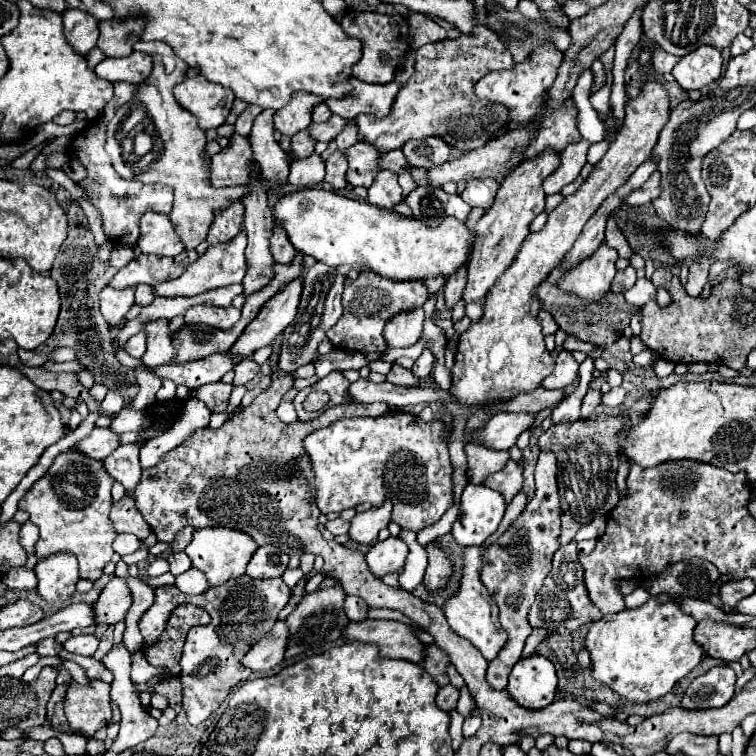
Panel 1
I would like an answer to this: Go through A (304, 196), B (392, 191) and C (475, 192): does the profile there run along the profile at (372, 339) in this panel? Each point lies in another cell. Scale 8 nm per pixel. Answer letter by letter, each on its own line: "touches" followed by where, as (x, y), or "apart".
A: touches (394, 279)
B: apart
C: apart

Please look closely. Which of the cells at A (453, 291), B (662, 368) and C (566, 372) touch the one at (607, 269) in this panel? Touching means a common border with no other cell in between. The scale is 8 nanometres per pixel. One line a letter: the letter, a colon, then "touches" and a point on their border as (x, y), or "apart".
A: apart
B: apart
C: apart

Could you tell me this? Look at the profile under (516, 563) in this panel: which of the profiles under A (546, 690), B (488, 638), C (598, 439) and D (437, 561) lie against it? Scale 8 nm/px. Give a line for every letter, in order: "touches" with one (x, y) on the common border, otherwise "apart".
A: touches (510, 672)
B: touches (488, 590)
C: touches (557, 492)
D: apart

